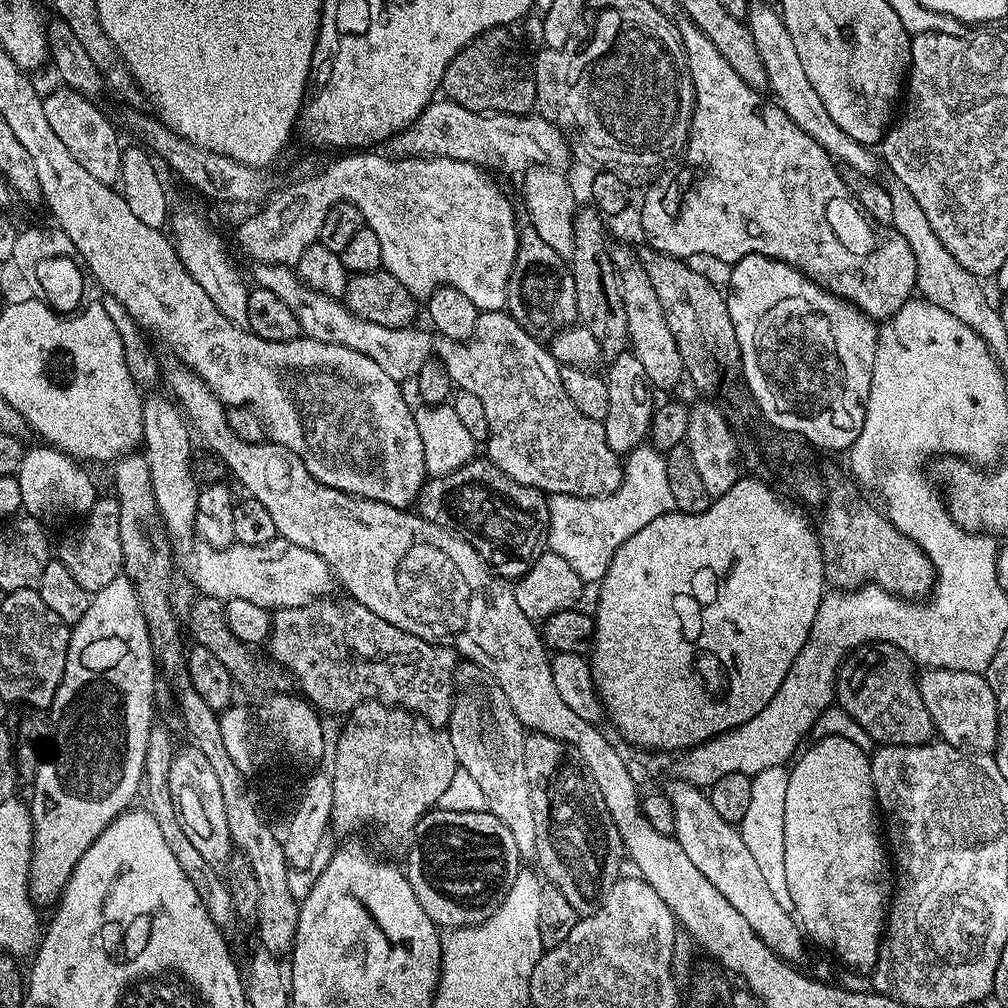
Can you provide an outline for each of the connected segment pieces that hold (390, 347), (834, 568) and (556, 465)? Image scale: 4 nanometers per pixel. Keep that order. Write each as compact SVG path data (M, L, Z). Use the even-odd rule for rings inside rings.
M256 264L253 267L251 283L262 290L270 290L280 301L286 302L298 322L301 333L307 339L330 342L346 346L364 354L376 362L382 370L397 382L411 381L420 368L433 355L431 331L415 332L415 327L387 328L378 322L366 322L334 296L327 296L318 290L310 290L286 264Z
M840 476L829 478L828 489L824 492L824 509L820 512L820 528L818 524L825 581L836 590L851 590L866 584L877 584L906 600L919 601L927 597L936 584L937 577L932 560L916 545L916 541L902 534L902 530L898 530L889 517L877 509L875 512L863 498L865 499L861 489L851 479L843 480Z
M507 311L481 312L476 323L476 332L472 335L471 340L444 342L441 345L438 359L444 365L445 370L448 371L448 376L452 379L453 385L457 389L474 394L482 402L482 407L486 414L486 422L488 423L488 439L486 441L486 447L488 447L488 452L486 452L487 459L494 461L506 475L514 478L514 482L525 484L531 488L539 488L545 494L566 494L567 496L577 498L599 498L608 495L608 493L614 490L618 490L618 486L624 480L622 460L614 450L610 450L610 446L606 442L603 423L594 418L586 418L586 414L581 414L575 408L574 402L570 402L566 389L562 386L562 378L560 377L561 365L557 363L557 360L551 355L549 349L537 337L531 336L515 318L508 315Z

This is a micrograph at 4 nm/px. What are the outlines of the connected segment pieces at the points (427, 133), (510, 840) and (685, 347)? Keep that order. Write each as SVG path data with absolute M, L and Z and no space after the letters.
M447 98L433 99L414 123L392 137L391 155L401 156L440 156L454 158L456 161L468 161L479 168L502 168L508 172L522 174L525 169L542 165L557 171L567 171L569 157L552 160L552 154L542 150L542 145L524 131L517 116L471 112Z
M439 806L427 812L418 822L416 835L406 849L408 864L406 875L418 898L418 906L436 924L437 929L472 928L490 918L502 906L514 878L522 867L520 851L514 846L514 837L506 830L506 822L498 819L493 812L458 812Z
M649 246L642 248L638 259L644 277L650 282L674 334L687 379L692 379L693 386L704 391L701 393L712 394L708 392L720 384L720 367L735 369L740 363L740 347L734 334L734 322L730 322L725 293L721 289L719 292L702 273L687 268L683 259L661 254Z

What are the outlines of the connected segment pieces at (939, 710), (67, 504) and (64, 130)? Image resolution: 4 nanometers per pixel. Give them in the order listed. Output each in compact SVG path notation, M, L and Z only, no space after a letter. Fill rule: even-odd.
M923 669L918 675L919 693L931 714L937 735L945 744L991 753L997 742L997 702L985 675L972 671Z
M41 445L25 451L16 471L23 511L46 524L72 516L83 517L98 498L98 491L96 492L91 478L80 468L82 466L67 453L54 446Z
M59 86L52 93L44 96L46 118L50 122L50 130L58 134L59 140L65 144L66 150L74 154L74 158L87 172L94 174L103 184L115 185L120 179L120 158L122 143L116 137L117 125L107 120L100 113L100 108L89 97L75 92L73 88Z

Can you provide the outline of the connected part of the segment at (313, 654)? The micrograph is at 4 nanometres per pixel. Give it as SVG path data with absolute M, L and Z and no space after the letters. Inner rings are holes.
M321 598L306 606L278 608L271 613L272 629L268 632L266 649L286 671L292 672L294 679L300 680L304 676L303 699L321 713L351 713L359 704L376 700L379 704L391 704L414 712L435 728L444 728L452 713L457 653L414 634L406 634L406 630L398 630L398 626L390 626L386 618L378 618L378 614L366 610L366 606L351 598L345 601L345 604L335 604L332 598Z

